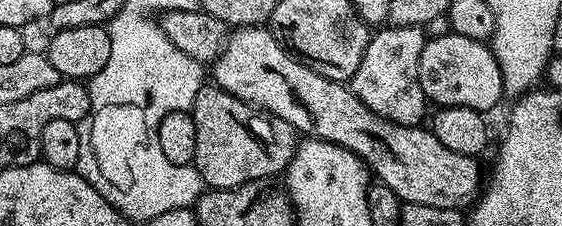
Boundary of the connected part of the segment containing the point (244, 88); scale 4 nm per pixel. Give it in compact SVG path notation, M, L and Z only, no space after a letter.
M237 27L225 40L220 56L211 65L210 76L217 88L234 94L234 98L245 100L255 108L263 108L271 116L290 122L297 133L350 149L359 160L367 164L369 173L379 183L390 186L390 190L394 190L394 194L398 194L404 204L460 210L465 207L463 204L471 205L481 191L482 176L480 180L480 160L477 157L447 149L427 127L396 124L393 120L375 116L354 95L347 83L318 74L309 64L293 55L276 39L271 27Z

